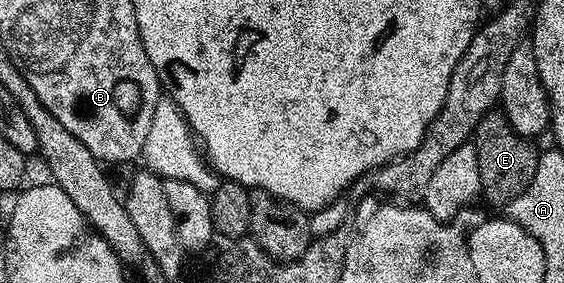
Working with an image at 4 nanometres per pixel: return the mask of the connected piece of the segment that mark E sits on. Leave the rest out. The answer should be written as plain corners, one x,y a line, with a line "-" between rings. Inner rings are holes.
500,109
488,111
481,118
476,131
471,136
471,142
479,157
479,177
481,178
483,199
486,199
493,207
508,208
509,204
515,201
515,197
519,197
519,193
523,193
523,189
527,189
527,185
531,185
531,177
535,177
537,168
538,148
533,148
534,144
530,140
523,138
522,135
511,129
504,111

